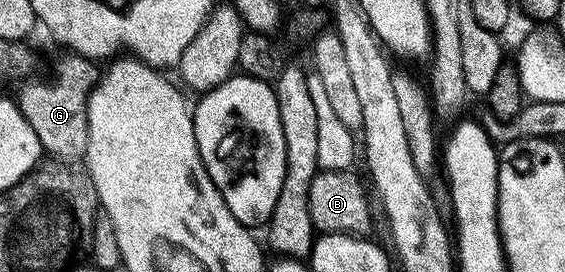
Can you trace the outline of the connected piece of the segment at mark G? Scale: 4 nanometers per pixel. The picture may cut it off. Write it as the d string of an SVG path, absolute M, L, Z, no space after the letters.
M63 55L55 65L56 77L52 81L35 81L31 79L17 96L19 109L25 115L29 127L37 131L41 139L44 154L60 161L78 162L86 158L89 144L89 123L87 122L87 99L89 85L83 80L87 73L83 70L84 62L75 55Z

